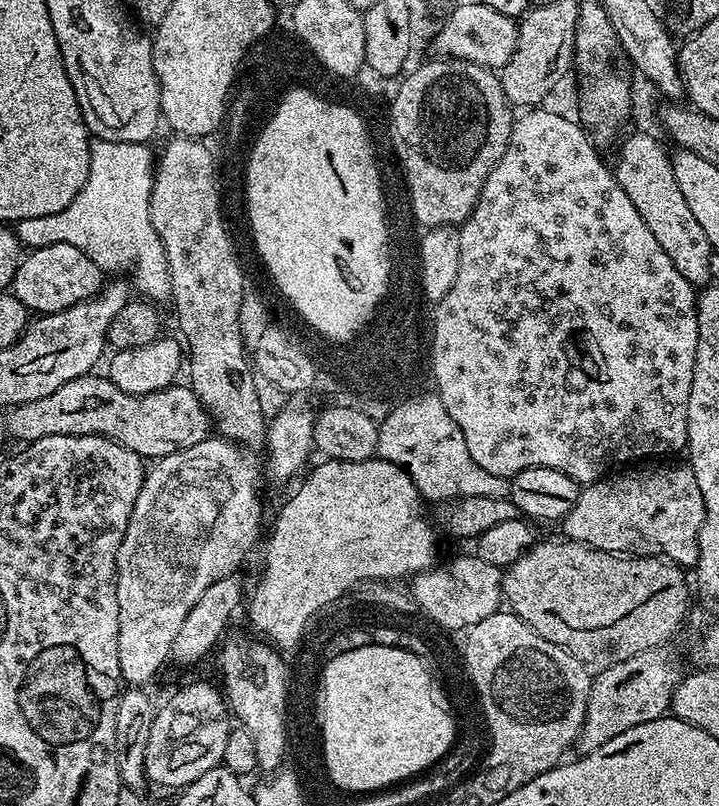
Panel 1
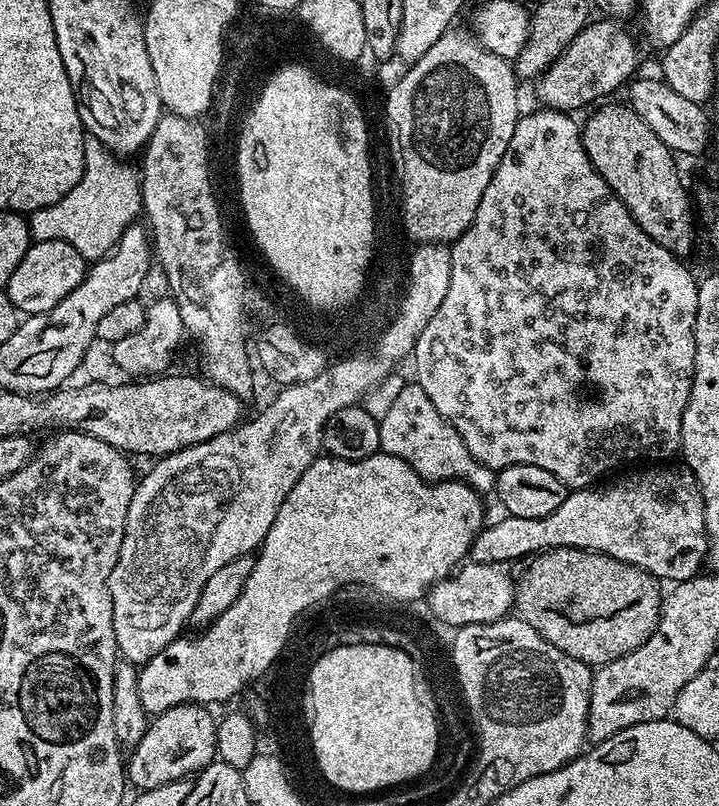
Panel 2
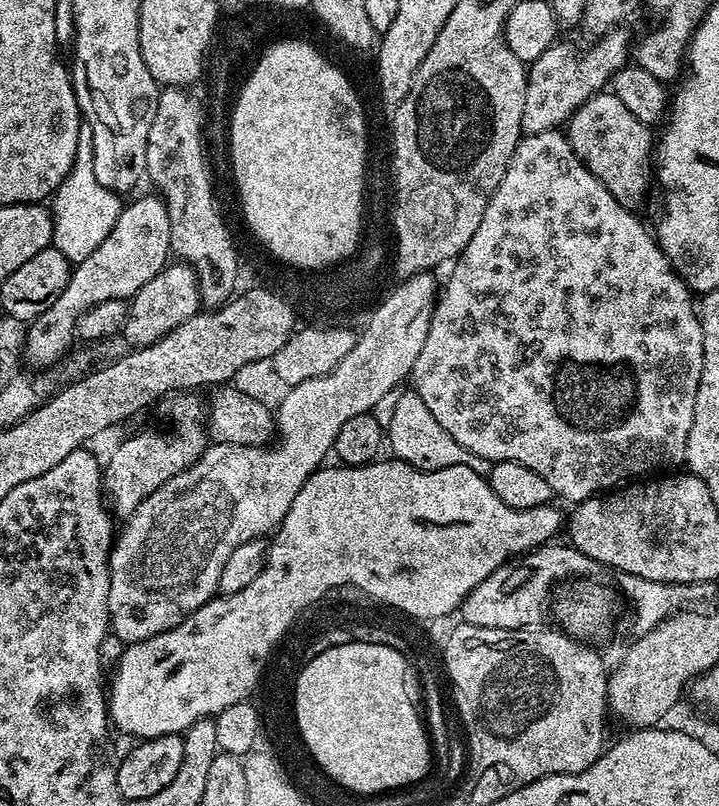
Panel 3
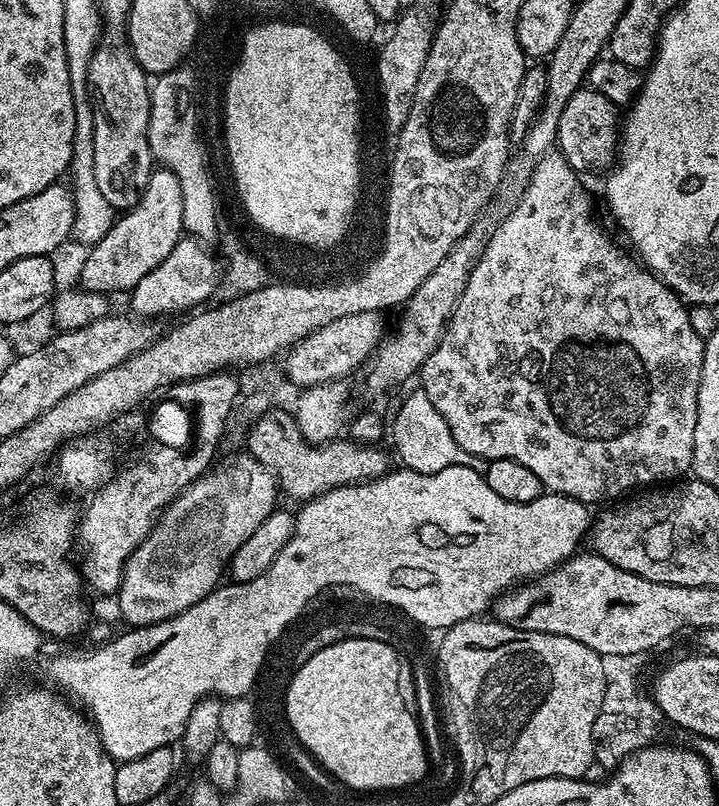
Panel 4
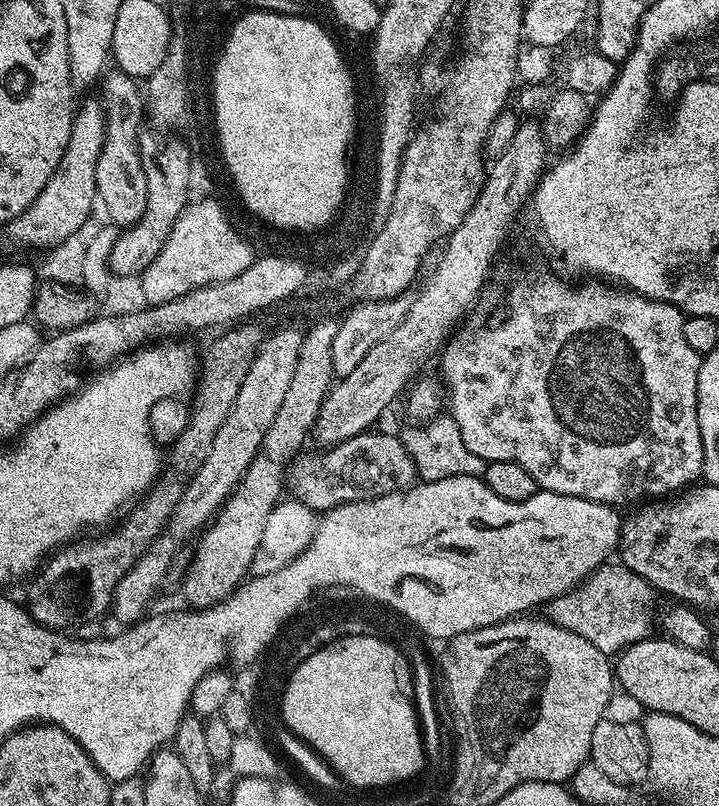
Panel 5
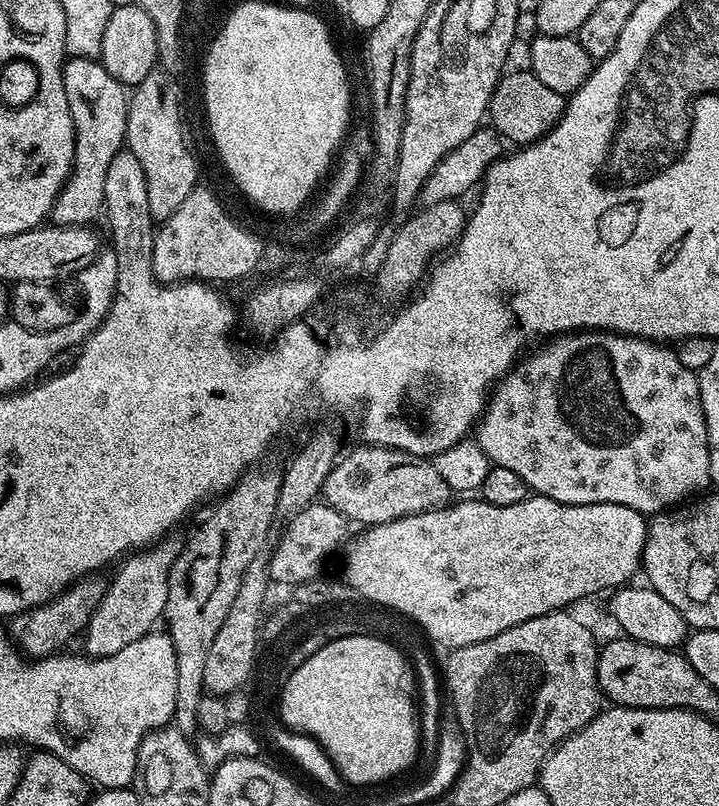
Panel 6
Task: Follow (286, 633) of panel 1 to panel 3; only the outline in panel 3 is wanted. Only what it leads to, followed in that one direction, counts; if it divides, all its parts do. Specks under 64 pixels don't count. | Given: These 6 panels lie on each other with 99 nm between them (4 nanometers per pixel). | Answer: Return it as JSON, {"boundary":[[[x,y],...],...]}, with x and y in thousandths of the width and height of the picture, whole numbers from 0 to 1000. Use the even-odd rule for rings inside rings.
{"boundary":[[[529,568],[516,576],[499,578],[469,578],[470,581],[451,578],[435,586],[420,603],[420,608],[414,608],[409,623],[403,623],[403,633],[398,638],[398,643],[377,666],[373,691],[367,695],[367,705],[353,717],[353,722],[348,722],[348,727],[331,732],[331,737],[302,738],[299,742],[288,744],[275,757],[266,759],[248,777],[242,777],[218,789],[193,794],[189,799],[177,800],[170,816],[161,823],[161,828],[154,835],[154,839],[157,837],[156,849],[153,844],[153,857],[147,864],[154,897],[160,902],[163,898],[175,912],[189,913],[191,919],[213,918],[221,913],[253,911],[270,896],[285,891],[298,891],[309,881],[314,881],[314,876],[325,876],[331,871],[337,871],[356,856],[363,835],[362,819],[367,819],[376,800],[384,795],[389,785],[395,784],[395,773],[406,762],[409,752],[427,748],[427,744],[433,739],[441,739],[442,732],[449,732],[453,725],[473,725],[473,720],[495,720],[495,725],[506,725],[509,737],[517,738],[540,749],[544,756],[551,756],[581,770],[591,772],[611,764],[629,764],[638,756],[641,747],[656,736],[659,727],[665,727],[676,717],[682,717],[682,712],[687,712],[687,707],[693,707],[693,702],[739,685],[741,680],[764,674],[772,666],[768,664],[777,655],[780,659],[782,640],[779,645],[777,633],[768,630],[766,624],[737,633],[715,633],[709,628],[704,628],[704,623],[698,623],[698,618],[693,618],[693,613],[687,613],[677,594],[665,589],[659,583],[654,583],[654,578],[620,578],[615,583],[588,586],[570,578],[562,571],[534,569]]]}

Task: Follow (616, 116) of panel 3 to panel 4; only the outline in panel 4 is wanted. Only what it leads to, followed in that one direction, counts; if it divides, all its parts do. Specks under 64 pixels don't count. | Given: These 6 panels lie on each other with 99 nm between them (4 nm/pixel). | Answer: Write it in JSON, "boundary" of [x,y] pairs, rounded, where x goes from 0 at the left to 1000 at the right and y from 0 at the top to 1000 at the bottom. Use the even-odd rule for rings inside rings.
{"boundary":[[[816,107],[797,117],[793,127],[787,127],[787,136],[782,136],[782,146],[776,146],[776,166],[773,179],[776,187],[787,195],[790,205],[803,211],[811,208],[853,207],[860,194],[860,144],[858,130],[850,129],[836,114],[828,114]]]}

